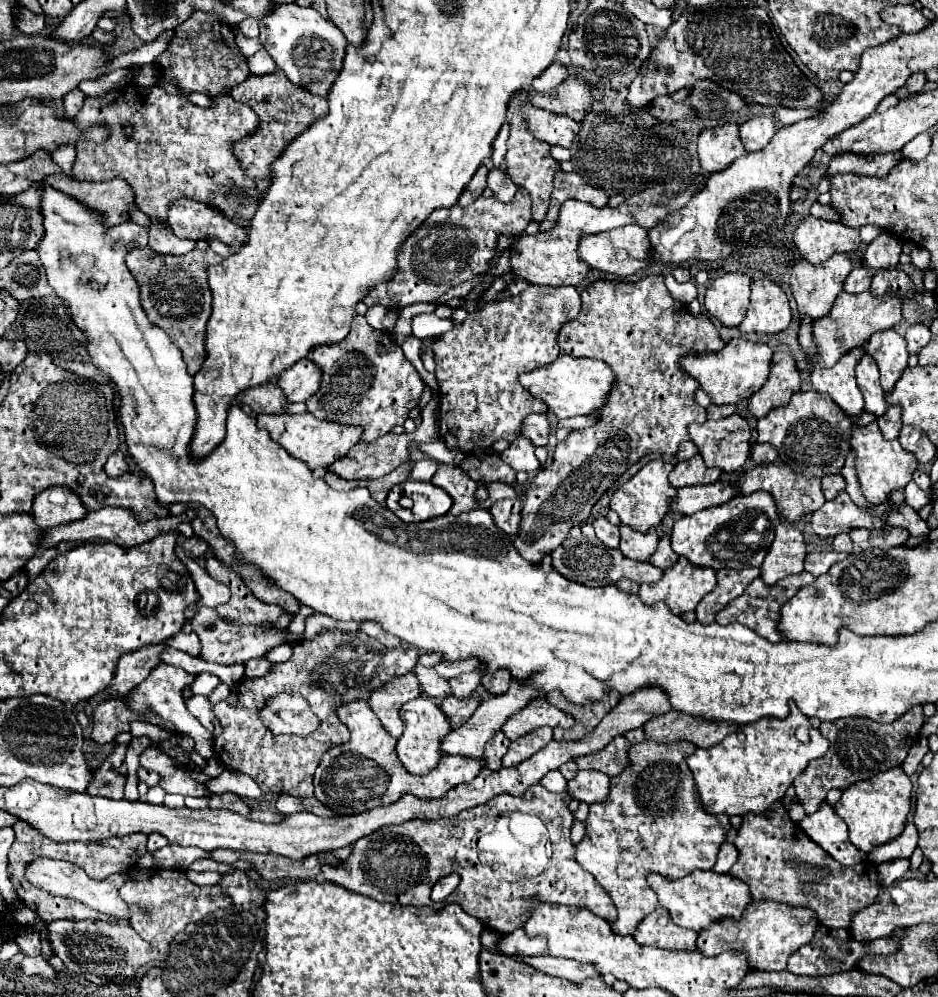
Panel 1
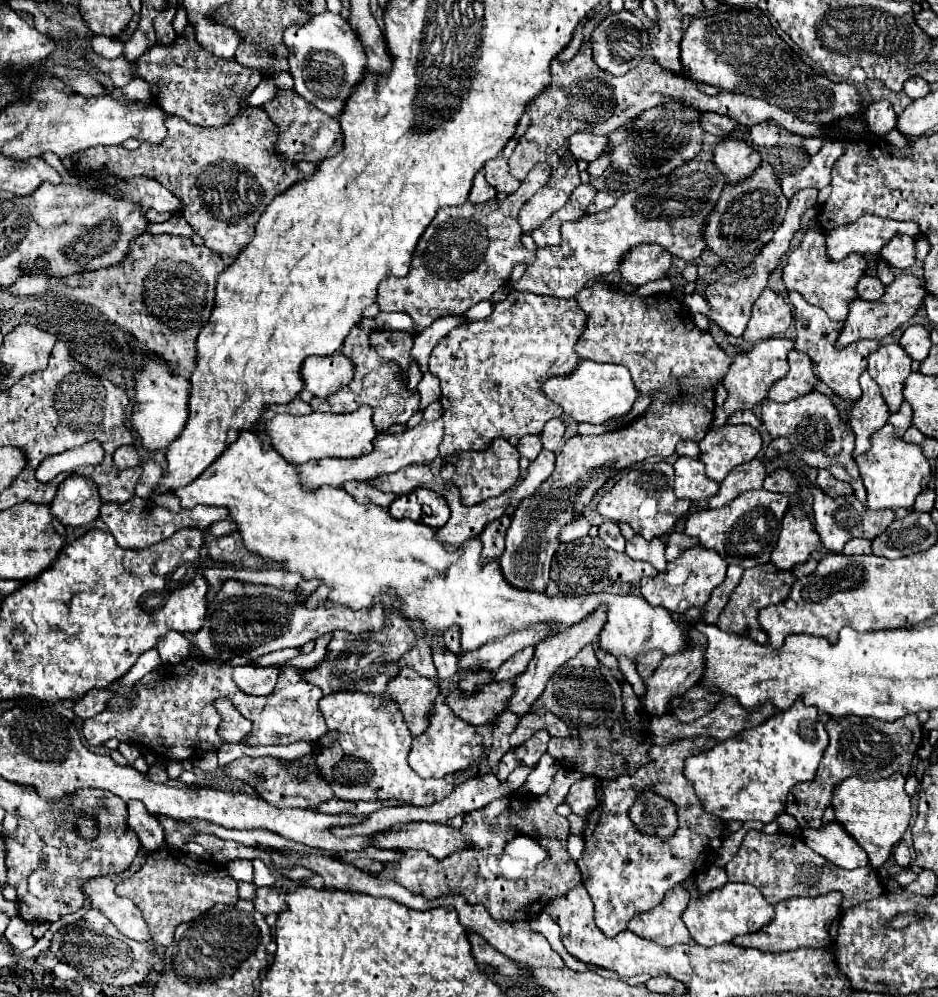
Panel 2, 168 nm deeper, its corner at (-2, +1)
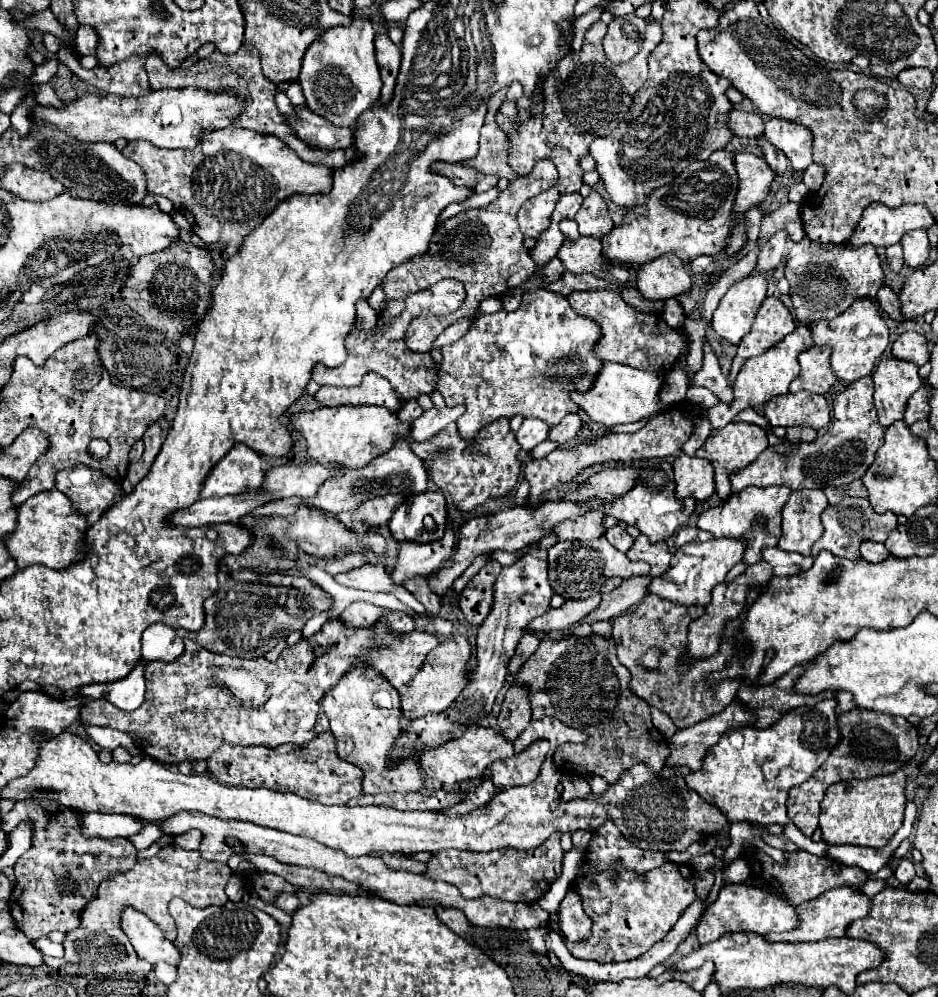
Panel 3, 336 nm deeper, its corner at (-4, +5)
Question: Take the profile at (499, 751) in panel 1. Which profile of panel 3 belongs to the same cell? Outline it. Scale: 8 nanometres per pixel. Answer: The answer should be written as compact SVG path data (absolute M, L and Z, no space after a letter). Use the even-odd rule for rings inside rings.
M513 683L521 687L511 687L505 695L505 701L501 705L501 713L497 717L501 733L507 737L507 741L515 741L519 733L529 725L531 721L531 699L529 689L523 683Z

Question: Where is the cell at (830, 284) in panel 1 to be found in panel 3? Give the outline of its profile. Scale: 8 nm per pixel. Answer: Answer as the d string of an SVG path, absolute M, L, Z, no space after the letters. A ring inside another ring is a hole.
M803 237L787 255L785 279L791 285L789 297L797 321L811 325L811 321L831 319L847 311L857 297L873 297L885 283L885 271L875 245L833 245Z

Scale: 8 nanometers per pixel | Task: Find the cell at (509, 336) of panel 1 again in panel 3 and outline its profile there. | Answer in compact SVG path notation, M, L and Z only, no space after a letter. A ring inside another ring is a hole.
M537 289L533 293L523 295L523 305L513 311L499 311L493 315L481 315L473 321L469 333L441 349L443 363L439 371L437 389L445 397L449 407L465 405L465 415L459 417L457 427L459 435L465 441L473 441L477 431L497 421L499 417L513 417L517 413L525 417L537 417L545 421L549 427L559 423L567 413L577 413L579 407L571 401L571 391L587 391L595 383L595 373L599 373L599 365L603 361L595 357L593 347L601 339L601 329L595 321L573 313L569 301L561 295L555 295L545 289Z

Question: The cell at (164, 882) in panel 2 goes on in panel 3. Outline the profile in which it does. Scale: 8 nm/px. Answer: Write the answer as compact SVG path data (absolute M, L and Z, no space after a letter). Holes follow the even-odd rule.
M169 845L159 851L159 855L151 859L139 859L135 867L119 877L107 879L99 885L99 893L85 911L81 913L81 925L67 933L67 939L63 943L65 947L65 961L69 963L85 963L93 971L111 977L111 975L129 975L129 981L151 981L155 979L153 967L145 961L141 961L133 947L119 947L121 937L125 937L121 929L121 913L125 907L132 907L151 919L165 933L167 939L177 937L175 921L168 911L169 901L173 897L181 897L193 907L209 907L209 905L225 905L229 899L225 895L225 885L231 877L231 869L225 863L219 861L207 861L201 857L199 851L185 851L177 845ZM163 869L163 871L161 871ZM107 937L107 939L105 939ZM111 937L111 941L109 941ZM115 937L115 939L113 939ZM105 943L113 943L113 953L125 953L125 957L115 961L105 961Z

